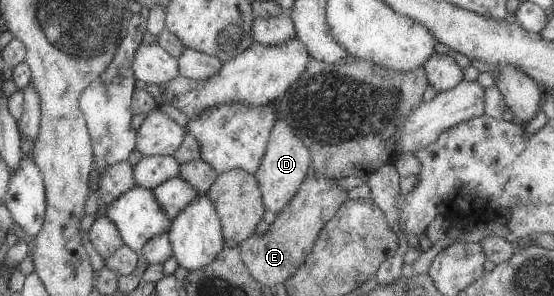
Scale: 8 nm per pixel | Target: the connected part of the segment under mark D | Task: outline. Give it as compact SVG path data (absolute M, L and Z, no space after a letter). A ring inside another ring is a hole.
M276 120L271 129L261 163L254 174L266 209L271 210L274 214L279 213L295 195L297 188L301 185L309 170L310 153L307 146L295 137L295 133L291 131L291 127L285 121Z

